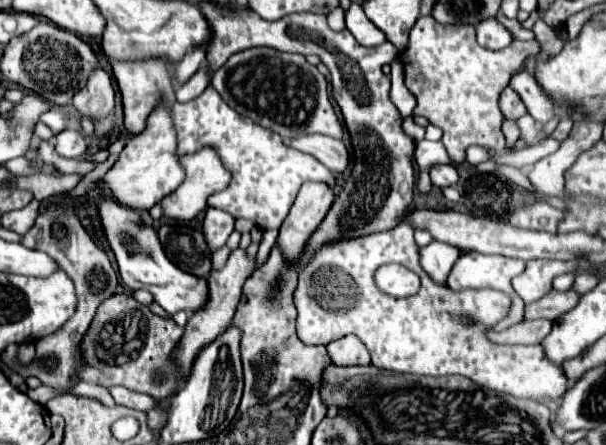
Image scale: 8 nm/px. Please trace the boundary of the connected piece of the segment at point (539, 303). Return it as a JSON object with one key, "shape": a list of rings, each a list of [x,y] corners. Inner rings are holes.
{"shape":[[[552,290],[548,296],[544,296],[542,300],[536,300],[532,304],[526,304],[526,312],[524,312],[524,320],[536,320],[536,318],[546,318],[550,322],[554,322],[556,318],[560,318],[564,312],[568,312],[572,306],[576,306],[580,300],[578,294],[574,294],[572,290],[568,292],[558,292]]]}

